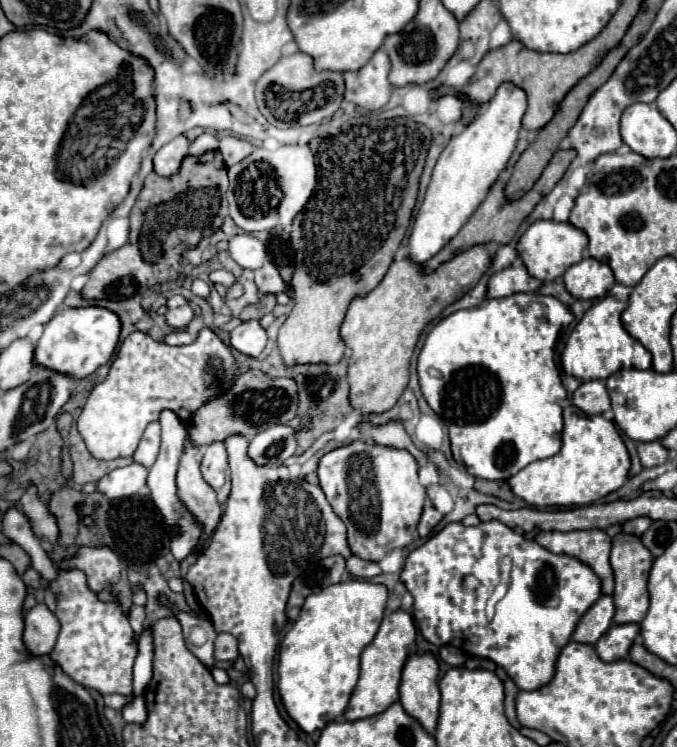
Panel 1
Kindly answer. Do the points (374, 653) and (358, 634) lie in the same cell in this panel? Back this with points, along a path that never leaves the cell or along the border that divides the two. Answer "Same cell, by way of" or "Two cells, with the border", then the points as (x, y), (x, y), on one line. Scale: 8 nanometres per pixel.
Two cells, with the border (343, 718), (344, 711), (348, 708), (352, 691), (356, 687), (360, 676), (362, 651), (376, 636), (382, 619), (387, 612)

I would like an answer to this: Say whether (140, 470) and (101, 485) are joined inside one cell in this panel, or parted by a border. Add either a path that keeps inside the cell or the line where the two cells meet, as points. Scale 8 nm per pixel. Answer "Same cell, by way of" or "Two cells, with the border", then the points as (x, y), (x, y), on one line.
Same cell, by way of (103, 485)

